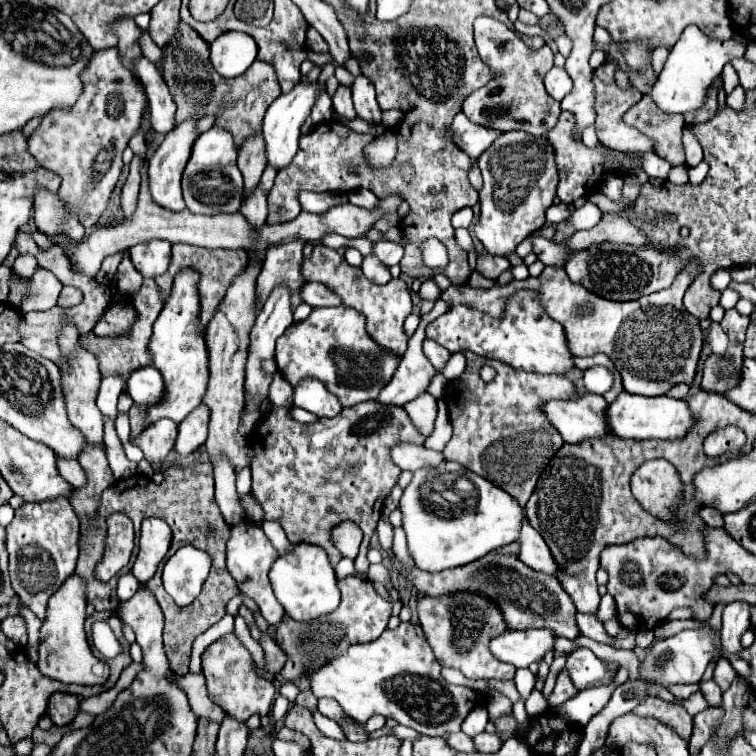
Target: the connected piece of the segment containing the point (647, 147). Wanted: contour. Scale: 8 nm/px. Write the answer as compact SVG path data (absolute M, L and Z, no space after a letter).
M605 60L603 66L599 66L595 72L593 72L593 84L595 84L595 100L597 100L597 136L599 136L599 142L611 150L619 150L619 152L653 152L655 150L655 140L647 138L645 134L641 134L639 130L627 126L623 122L623 114L635 106L643 94L637 90L637 88L627 88L627 90L621 90L617 84L615 84L615 70L617 70L617 62L615 60Z

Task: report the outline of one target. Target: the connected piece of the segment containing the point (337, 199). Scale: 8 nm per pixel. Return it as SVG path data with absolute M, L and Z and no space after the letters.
M301 192L299 194L299 202L301 208L307 212L327 212L329 208L341 204L341 202L349 202L347 194L337 194L337 192Z

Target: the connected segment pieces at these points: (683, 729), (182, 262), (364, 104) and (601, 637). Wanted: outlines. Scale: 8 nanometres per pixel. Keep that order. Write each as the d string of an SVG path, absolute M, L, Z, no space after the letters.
M649 696L645 702L641 702L637 708L635 708L635 714L645 714L645 716L653 716L657 718L659 722L667 724L667 726L673 726L675 732L689 740L691 738L691 728L693 728L693 718L687 714L687 710L679 704L671 704L671 702L665 702L661 698L653 698Z
M175 244L173 246L173 258L171 258L171 264L169 264L169 270L163 274L163 276L157 276L155 282L157 286L161 288L163 296L167 298L169 292L171 292L171 286L173 286L173 276L191 266L195 270L201 272L201 280L199 280L199 294L201 294L201 324L203 328L207 328L209 320L213 318L213 312L217 310L219 302L223 300L223 294L227 292L231 280L241 274L243 266L247 264L247 252L245 250L211 250L211 248L199 248L199 246L189 246L189 244Z
M359 76L355 78L351 90L353 90L353 104L357 110L357 116L369 124L381 124L381 108L375 100L375 88L371 80L367 80L365 76Z
M577 614L577 624L579 624L579 628L581 628L581 634L587 636L587 638L591 638L591 640L595 640L595 642L609 644L609 646L615 642L615 640L605 632L603 624L601 624L595 616L591 616L591 614Z

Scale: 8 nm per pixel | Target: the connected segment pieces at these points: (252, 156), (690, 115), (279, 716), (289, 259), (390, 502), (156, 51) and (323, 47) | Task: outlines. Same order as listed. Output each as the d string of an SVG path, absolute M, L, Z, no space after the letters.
M255 134L255 138L247 138L247 142L243 142L243 146L239 148L237 164L245 178L245 194L249 194L267 166L263 134Z
M719 76L711 86L709 90L709 96L707 96L707 102L701 110L695 110L695 112L687 112L685 114L685 122L687 126L693 126L693 124L701 124L701 122L709 122L718 109L718 94L719 89L723 86L722 78Z
M279 695L272 707L272 716L275 721L282 720L288 712L290 702L283 696Z
M289 242L281 246L271 246L265 254L263 270L257 276L257 294L263 294L263 302L269 298L271 290L279 284L291 286L291 310L295 310L299 304L303 304L303 298L299 298L299 288L303 288L305 278L301 274L303 264L303 250L305 242Z
M395 485L391 491L391 494L386 498L384 502L384 506L382 508L382 515L389 516L393 510L398 508L402 494L403 489L400 486Z
M143 32L143 36L141 36L141 38L143 38L143 40L141 40L141 46L143 46L143 56L145 56L149 62L153 62L153 64L157 66L159 74L163 76L163 68L159 66L159 60L161 60L161 56L163 56L161 48L157 48L157 46L155 46L155 42L151 42L151 36L149 36L147 32Z
M309 28L307 32L307 42L305 42L307 48L315 50L315 52L323 52L329 56L329 48L327 48L327 42L321 38L321 34L315 30L315 28Z

